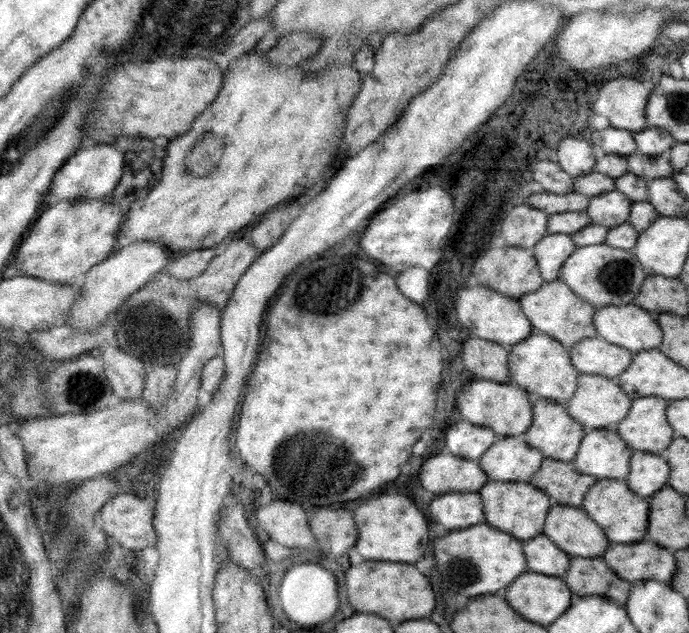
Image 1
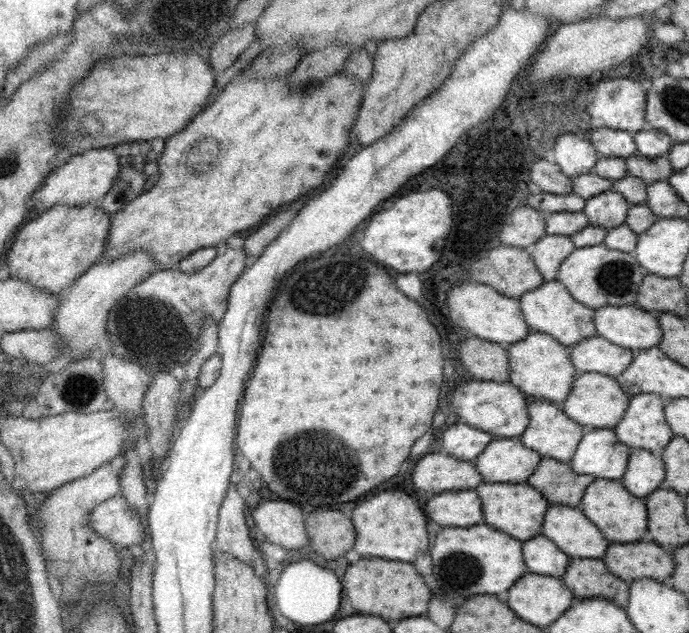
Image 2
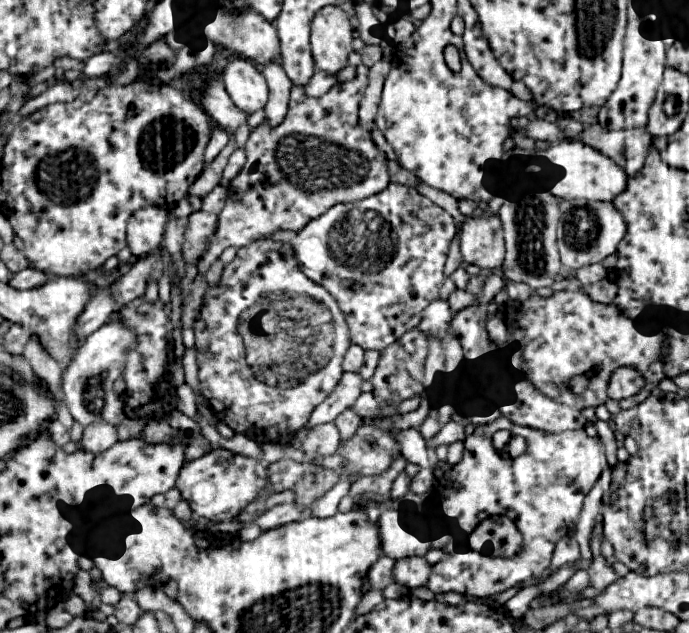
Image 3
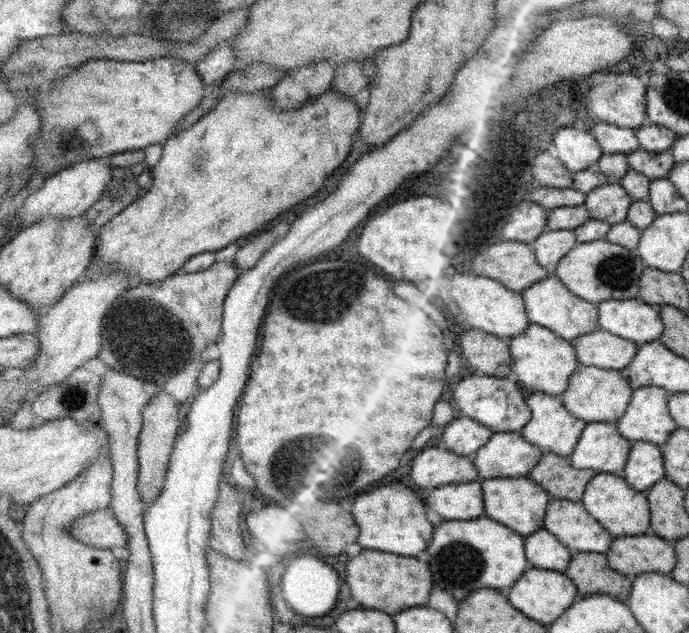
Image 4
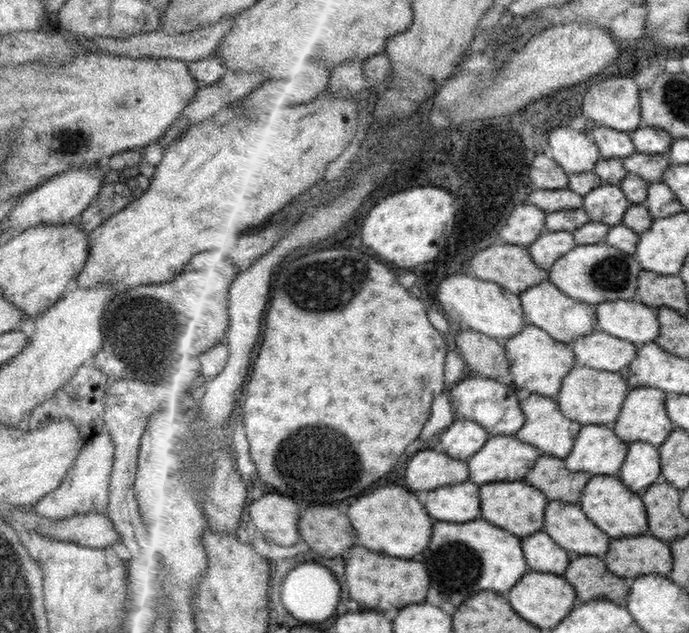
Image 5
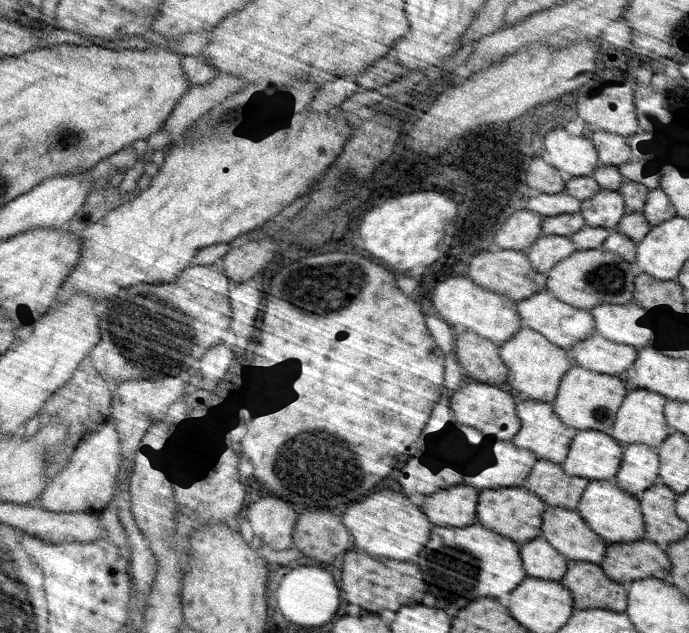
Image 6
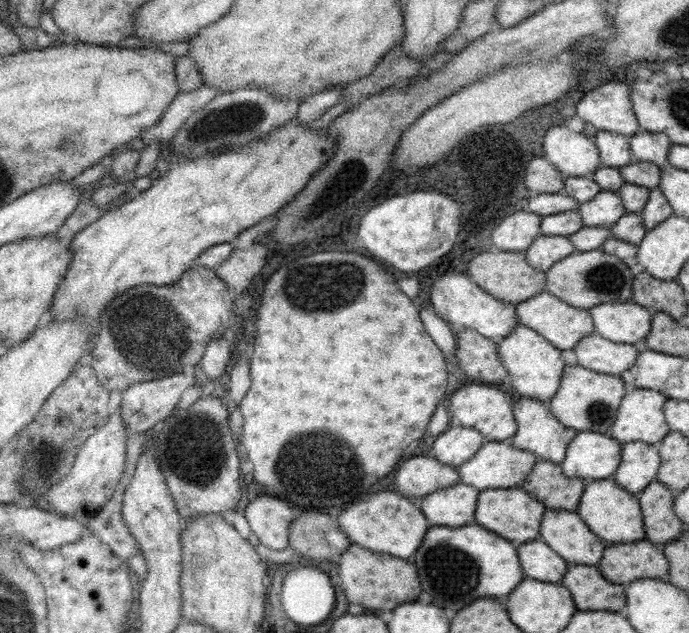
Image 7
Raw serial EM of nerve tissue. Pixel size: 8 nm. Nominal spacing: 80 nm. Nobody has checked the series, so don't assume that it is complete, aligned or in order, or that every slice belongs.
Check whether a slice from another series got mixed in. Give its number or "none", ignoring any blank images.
3

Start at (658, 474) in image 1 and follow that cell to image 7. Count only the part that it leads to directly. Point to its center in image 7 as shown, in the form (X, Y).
(640, 462)

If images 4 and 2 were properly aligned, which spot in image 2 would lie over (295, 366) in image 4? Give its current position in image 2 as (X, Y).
(298, 360)

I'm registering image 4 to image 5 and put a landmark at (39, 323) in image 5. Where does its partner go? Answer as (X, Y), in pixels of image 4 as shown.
(37, 325)

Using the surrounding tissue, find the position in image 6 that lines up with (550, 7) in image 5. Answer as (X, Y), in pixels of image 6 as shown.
(549, 11)

